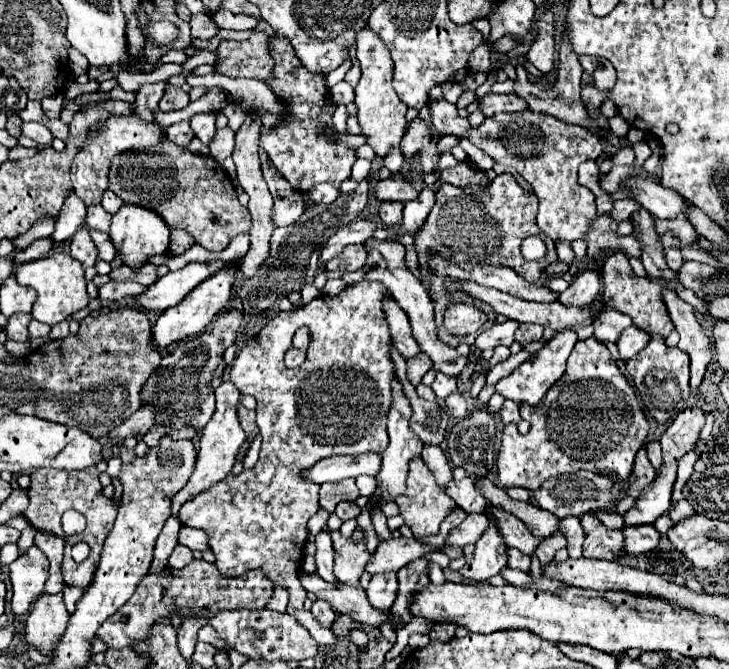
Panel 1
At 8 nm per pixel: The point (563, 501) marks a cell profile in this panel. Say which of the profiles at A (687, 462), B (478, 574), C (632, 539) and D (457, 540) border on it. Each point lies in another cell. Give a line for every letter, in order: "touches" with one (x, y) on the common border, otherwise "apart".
A: apart
B: apart
C: apart
D: apart

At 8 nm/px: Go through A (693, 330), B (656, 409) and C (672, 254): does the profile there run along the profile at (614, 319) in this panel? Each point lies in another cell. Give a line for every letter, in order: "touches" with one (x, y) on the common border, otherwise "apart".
A: apart
B: apart
C: apart

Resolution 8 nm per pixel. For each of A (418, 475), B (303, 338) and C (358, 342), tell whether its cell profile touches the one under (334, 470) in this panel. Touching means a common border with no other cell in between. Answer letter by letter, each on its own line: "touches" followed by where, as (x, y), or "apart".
A: apart
B: apart
C: touches (331, 456)

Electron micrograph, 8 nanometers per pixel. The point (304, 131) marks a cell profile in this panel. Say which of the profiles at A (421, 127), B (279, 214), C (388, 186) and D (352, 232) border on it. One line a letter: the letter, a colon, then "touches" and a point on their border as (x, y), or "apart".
A: apart
B: touches (284, 177)
C: apart
D: apart

